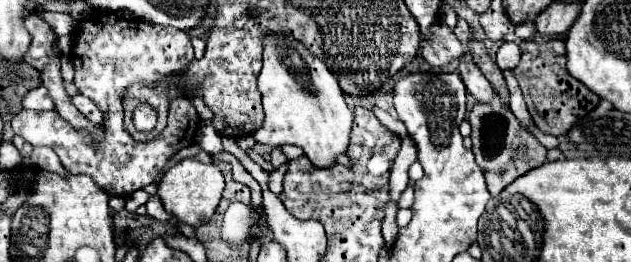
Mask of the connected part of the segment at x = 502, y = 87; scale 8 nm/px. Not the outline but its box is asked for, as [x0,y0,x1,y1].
[469,36,509,106]

